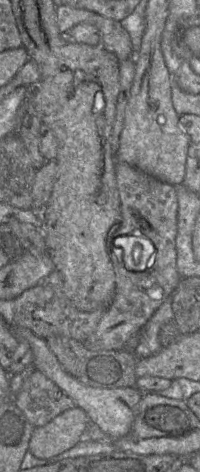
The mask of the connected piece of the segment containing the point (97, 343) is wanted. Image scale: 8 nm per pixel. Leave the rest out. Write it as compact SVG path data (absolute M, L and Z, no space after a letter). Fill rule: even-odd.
M124 162L115 163L119 192L121 222L114 224L106 237L107 248L115 272L115 294L105 309L95 332L83 344L91 350L123 350L125 345L142 329L159 306L173 294L181 276L176 268L176 234L178 202L176 186L162 182ZM139 231L153 243L154 258L142 272L131 272L116 264L113 240L119 235Z

